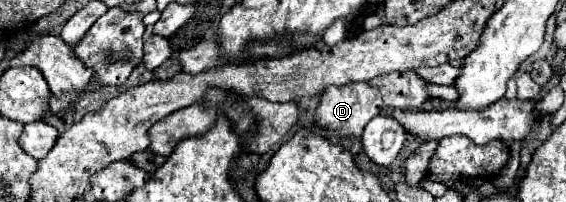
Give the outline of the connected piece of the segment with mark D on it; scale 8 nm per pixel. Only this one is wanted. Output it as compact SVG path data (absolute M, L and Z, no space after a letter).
M353 82L353 84L345 84L345 86L331 86L321 94L321 102L317 108L317 116L319 116L319 126L331 132L337 132L341 136L361 136L363 134L363 126L375 118L383 108L383 100L381 94L375 86L371 86L369 82Z

